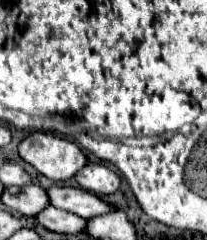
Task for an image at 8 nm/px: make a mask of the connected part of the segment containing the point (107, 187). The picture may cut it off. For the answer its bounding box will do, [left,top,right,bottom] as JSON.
[74,163,120,195]

